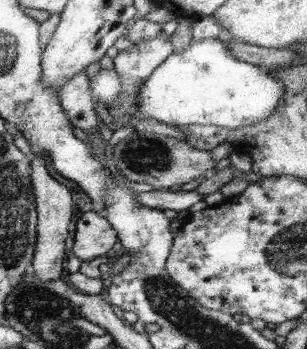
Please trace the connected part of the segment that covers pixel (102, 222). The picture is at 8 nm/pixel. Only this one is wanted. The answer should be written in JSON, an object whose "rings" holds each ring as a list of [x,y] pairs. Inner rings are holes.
{"rings":[[[97,209],[82,213],[76,223],[72,252],[83,261],[106,256],[118,241],[118,234],[111,222]]]}

